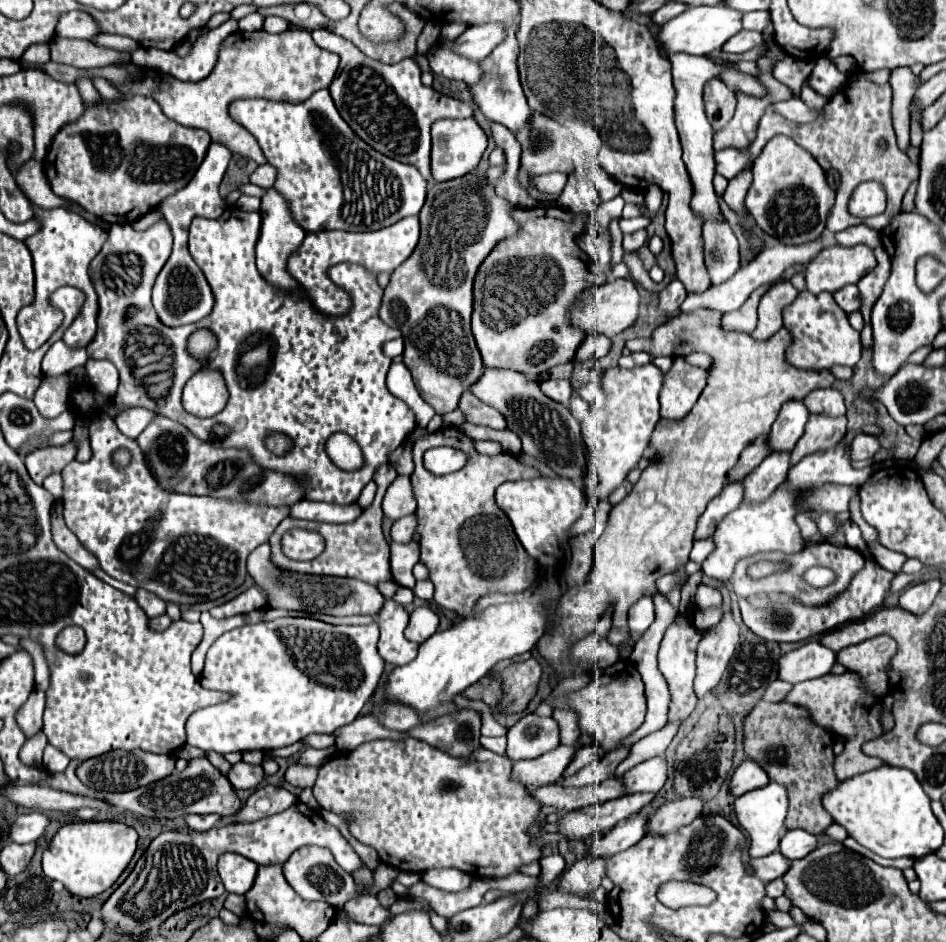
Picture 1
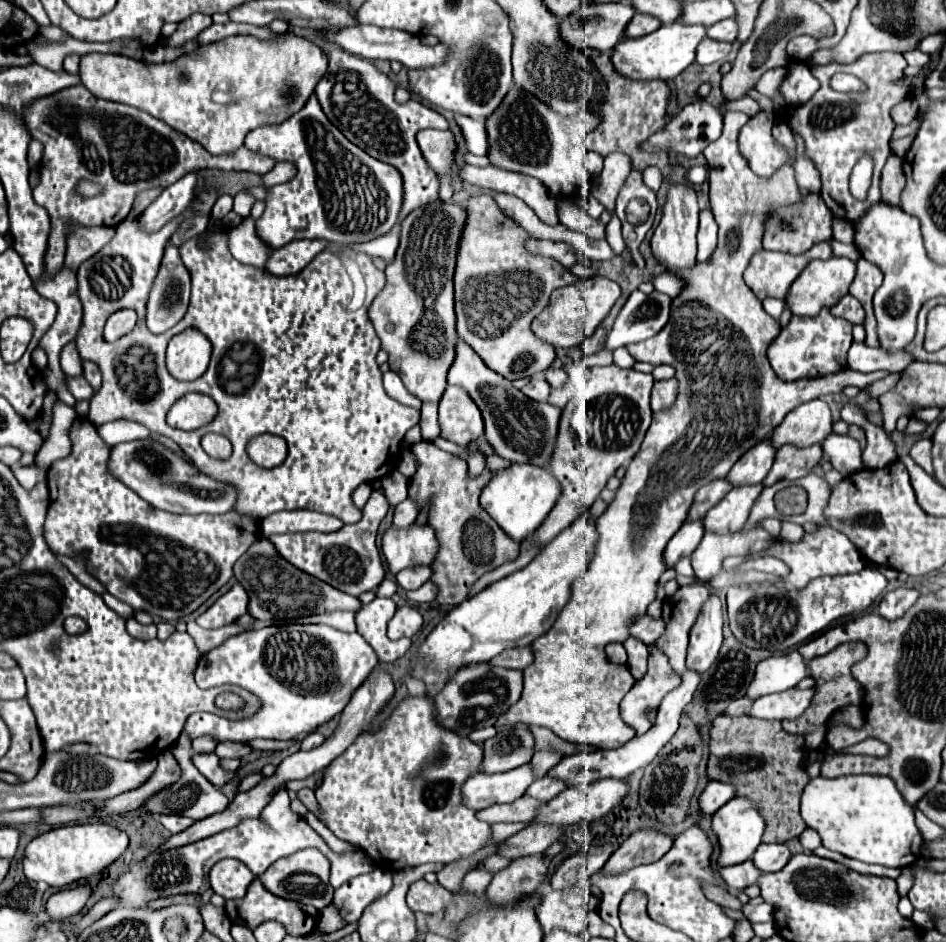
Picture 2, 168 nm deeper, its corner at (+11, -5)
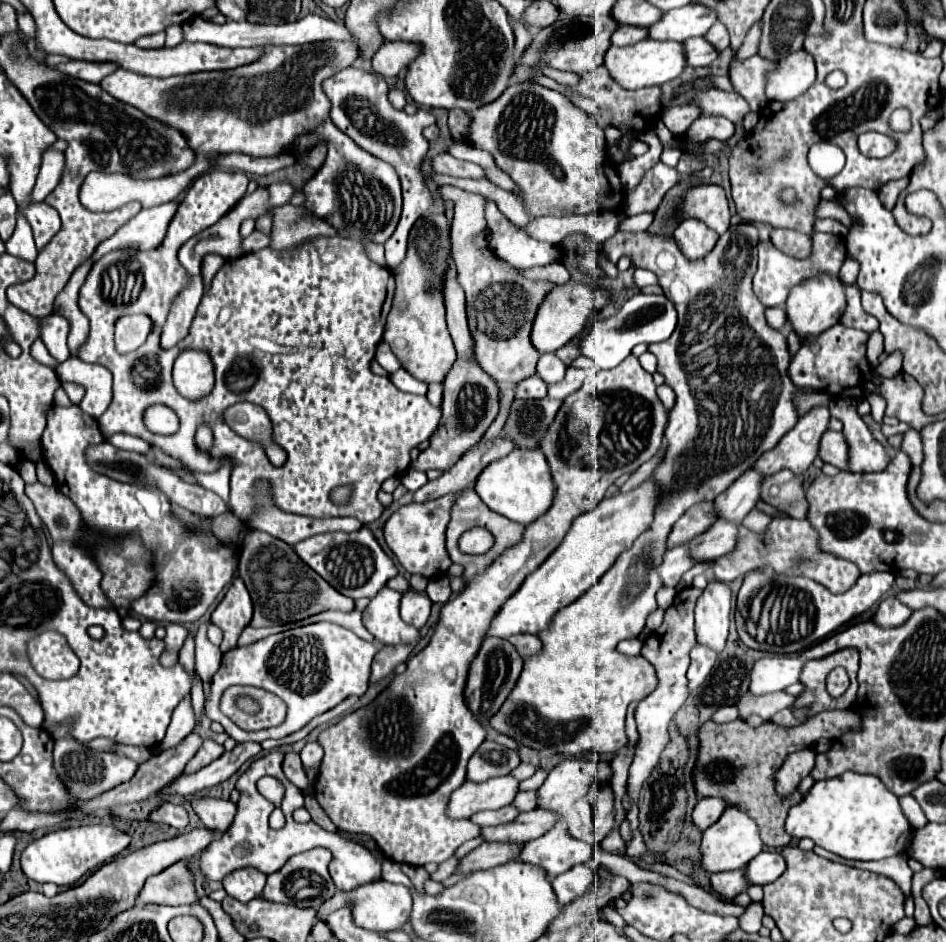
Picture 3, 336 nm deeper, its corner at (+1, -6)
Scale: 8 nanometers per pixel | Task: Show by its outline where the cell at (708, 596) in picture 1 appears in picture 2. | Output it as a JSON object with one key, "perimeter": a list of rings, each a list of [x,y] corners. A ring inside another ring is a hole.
{"perimeter":[[[702,583],[680,587],[670,599],[664,599],[662,621],[666,623],[666,633],[656,641],[670,657],[670,665],[676,667],[678,673],[686,671],[686,647],[689,644],[689,633],[704,605],[708,601],[710,589]]]}

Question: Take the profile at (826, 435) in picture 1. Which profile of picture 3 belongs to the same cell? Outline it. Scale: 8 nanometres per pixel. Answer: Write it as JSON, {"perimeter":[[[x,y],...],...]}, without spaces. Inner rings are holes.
{"perimeter":[[[790,470],[766,476],[766,482],[762,482],[762,500],[784,514],[806,518],[808,506],[802,490],[802,476],[794,476]]]}

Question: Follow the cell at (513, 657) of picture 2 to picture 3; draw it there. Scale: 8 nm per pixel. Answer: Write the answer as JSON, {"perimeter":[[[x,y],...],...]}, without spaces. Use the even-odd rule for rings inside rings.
{"perimeter":[[[514,634],[514,638],[510,638],[510,642],[516,646],[518,654],[526,660],[532,654],[536,654],[542,648],[542,642],[538,640],[538,636],[534,634]]]}

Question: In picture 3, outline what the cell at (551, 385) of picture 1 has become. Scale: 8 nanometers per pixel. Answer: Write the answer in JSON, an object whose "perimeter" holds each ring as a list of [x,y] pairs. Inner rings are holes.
{"perimeter":[[[536,374],[514,386],[514,398],[544,398],[544,396],[546,396],[546,382]]]}

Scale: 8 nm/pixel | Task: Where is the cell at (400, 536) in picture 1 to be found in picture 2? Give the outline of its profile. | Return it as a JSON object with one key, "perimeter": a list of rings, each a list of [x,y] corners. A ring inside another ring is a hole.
{"perimeter":[[[406,499],[406,501],[402,501],[402,503],[396,507],[392,525],[398,527],[398,529],[404,529],[406,525],[412,525],[412,523],[416,521],[416,515],[418,515],[418,509],[416,509],[414,501]]]}

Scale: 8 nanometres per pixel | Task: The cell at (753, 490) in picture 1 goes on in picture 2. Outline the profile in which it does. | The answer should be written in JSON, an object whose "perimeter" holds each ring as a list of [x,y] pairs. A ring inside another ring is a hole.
{"perimeter":[[[756,483],[756,485],[734,487],[732,491],[728,491],[726,497],[712,511],[706,513],[704,529],[714,531],[714,533],[740,531],[744,527],[744,523],[748,521],[750,509],[762,489],[764,489],[764,485]]]}

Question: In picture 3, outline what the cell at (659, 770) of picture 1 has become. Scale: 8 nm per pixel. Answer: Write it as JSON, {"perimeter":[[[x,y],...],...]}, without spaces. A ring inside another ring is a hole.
{"perimeter":[[[530,810],[524,814],[518,814],[514,822],[502,824],[502,826],[492,826],[492,828],[482,828],[482,836],[486,842],[518,842],[524,844],[528,840],[534,840],[546,830],[554,826],[558,818],[558,812],[548,812],[548,810]]]}

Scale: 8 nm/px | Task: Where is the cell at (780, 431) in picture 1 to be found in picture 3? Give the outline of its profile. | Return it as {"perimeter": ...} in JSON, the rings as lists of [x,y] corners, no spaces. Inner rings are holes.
{"perimeter":[[[752,468],[746,470],[724,494],[714,500],[714,506],[718,506],[718,520],[726,518],[728,522],[742,522],[742,518],[760,500],[762,480],[764,478]]]}

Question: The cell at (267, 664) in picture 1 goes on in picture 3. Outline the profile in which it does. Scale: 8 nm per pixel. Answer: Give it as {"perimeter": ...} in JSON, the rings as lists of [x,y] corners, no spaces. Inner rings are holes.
{"perimeter":[[[330,622],[292,628],[268,636],[264,640],[258,640],[256,644],[234,648],[222,656],[220,670],[212,678],[212,690],[206,704],[206,714],[210,720],[220,722],[226,734],[232,736],[236,742],[246,742],[246,740],[264,742],[266,738],[284,738],[300,730],[314,716],[334,708],[350,694],[362,696],[370,682],[370,664],[376,652],[378,646],[374,642],[366,642],[358,638],[354,632]],[[230,684],[256,686],[280,696],[288,704],[286,720],[276,728],[266,728],[258,732],[246,732],[238,728],[230,718],[226,718],[220,712],[220,698]]]}

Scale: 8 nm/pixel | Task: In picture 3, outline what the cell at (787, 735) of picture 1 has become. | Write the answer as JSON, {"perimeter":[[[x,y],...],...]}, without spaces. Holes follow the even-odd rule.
{"perimeter":[[[828,710],[810,716],[804,724],[790,730],[772,722],[764,722],[762,726],[752,728],[744,720],[734,720],[728,724],[716,724],[710,720],[696,734],[700,742],[698,760],[692,770],[696,796],[722,796],[728,806],[736,806],[758,824],[764,846],[784,848],[792,840],[792,836],[788,836],[784,830],[786,814],[790,806],[802,800],[802,794],[794,792],[788,798],[778,798],[774,790],[774,772],[782,766],[788,754],[810,748],[812,742],[820,738],[840,738],[848,728],[858,728],[858,722],[860,716],[854,710]]]}

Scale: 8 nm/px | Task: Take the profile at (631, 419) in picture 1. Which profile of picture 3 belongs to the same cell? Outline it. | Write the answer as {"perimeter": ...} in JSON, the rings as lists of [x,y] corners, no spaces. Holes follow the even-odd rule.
{"perimeter":[[[632,354],[614,370],[600,370],[594,378],[586,380],[580,390],[562,402],[554,422],[546,428],[546,434],[542,434],[542,452],[556,484],[554,506],[550,506],[542,518],[536,518],[530,526],[526,526],[522,542],[510,546],[510,550],[504,550],[504,554],[500,554],[482,574],[476,574],[476,580],[470,580],[470,584],[456,598],[442,606],[430,642],[418,654],[408,658],[404,674],[396,674],[394,680],[368,706],[346,714],[342,720],[318,734],[316,742],[324,748],[324,758],[320,764],[320,774],[314,782],[314,798],[336,828],[352,834],[368,834],[376,840],[386,858],[414,866],[424,866],[428,862],[440,864],[448,860],[460,844],[480,834],[480,826],[470,820],[450,820],[444,810],[450,794],[466,780],[468,758],[486,738],[486,730],[470,714],[464,700],[470,662],[480,650],[486,636],[486,626],[490,626],[490,618],[498,614],[498,606],[502,606],[502,602],[514,594],[518,586],[522,586],[524,578],[532,574],[562,542],[574,518],[594,508],[616,478],[636,472],[660,450],[666,422],[668,412],[656,396],[652,374],[648,374]]]}

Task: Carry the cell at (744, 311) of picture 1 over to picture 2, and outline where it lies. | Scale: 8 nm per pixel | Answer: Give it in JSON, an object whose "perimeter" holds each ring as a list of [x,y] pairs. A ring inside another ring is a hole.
{"perimeter":[[[824,241],[814,245],[802,255],[790,253],[774,253],[774,251],[758,251],[750,267],[744,273],[746,285],[754,291],[756,297],[776,297],[784,299],[794,279],[802,273],[802,269],[812,259],[830,259],[832,257],[832,243]]]}

